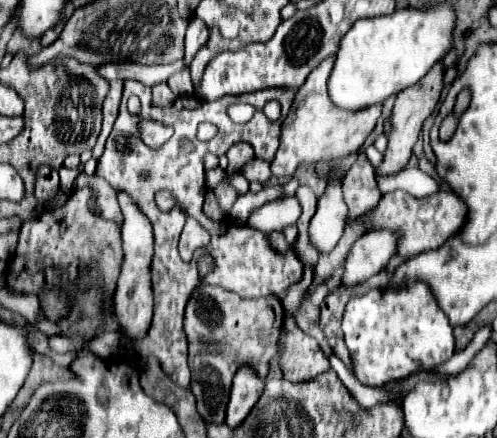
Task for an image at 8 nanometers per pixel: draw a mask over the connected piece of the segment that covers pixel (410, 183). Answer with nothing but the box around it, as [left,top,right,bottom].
[379,168,439,198]

